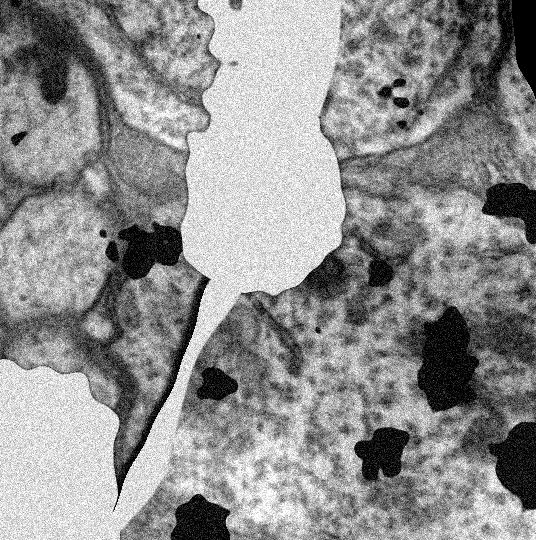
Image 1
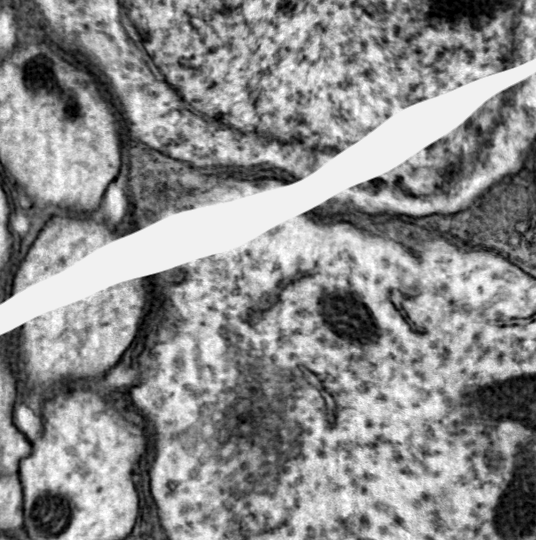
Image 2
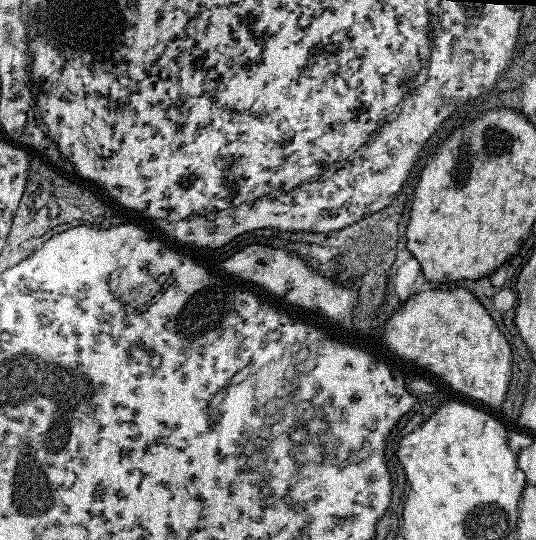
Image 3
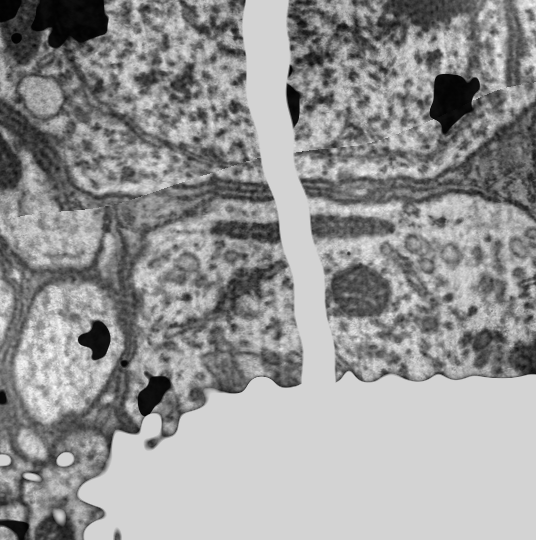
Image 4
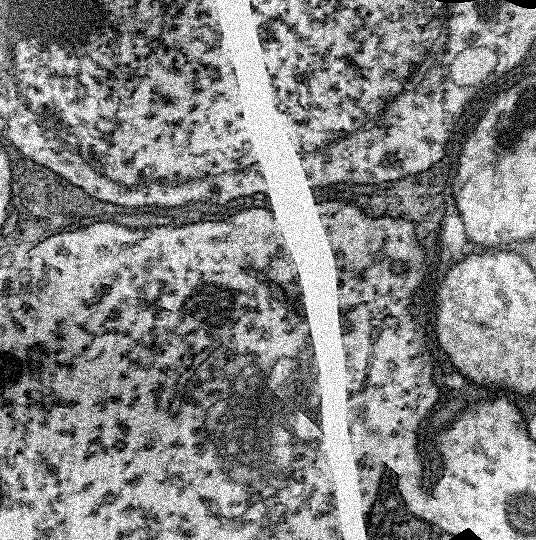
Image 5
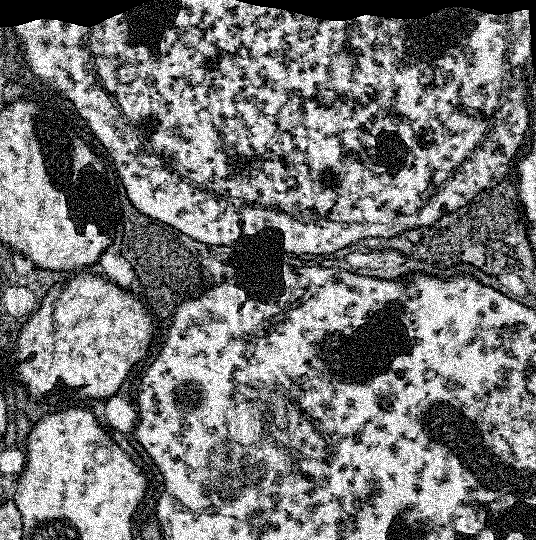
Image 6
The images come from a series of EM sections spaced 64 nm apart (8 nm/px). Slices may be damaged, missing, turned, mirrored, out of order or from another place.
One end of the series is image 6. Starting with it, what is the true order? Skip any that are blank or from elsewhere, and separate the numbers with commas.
6, 1, 3, 2, 5, 4

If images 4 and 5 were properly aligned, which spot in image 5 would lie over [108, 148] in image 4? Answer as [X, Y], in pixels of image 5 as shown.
[406, 127]

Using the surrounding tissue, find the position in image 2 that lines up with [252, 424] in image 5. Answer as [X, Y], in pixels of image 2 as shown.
[257, 438]

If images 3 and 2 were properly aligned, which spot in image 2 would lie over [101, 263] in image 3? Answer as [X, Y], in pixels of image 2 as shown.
[463, 288]

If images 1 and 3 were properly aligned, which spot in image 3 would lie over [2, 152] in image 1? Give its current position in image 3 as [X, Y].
[500, 242]

